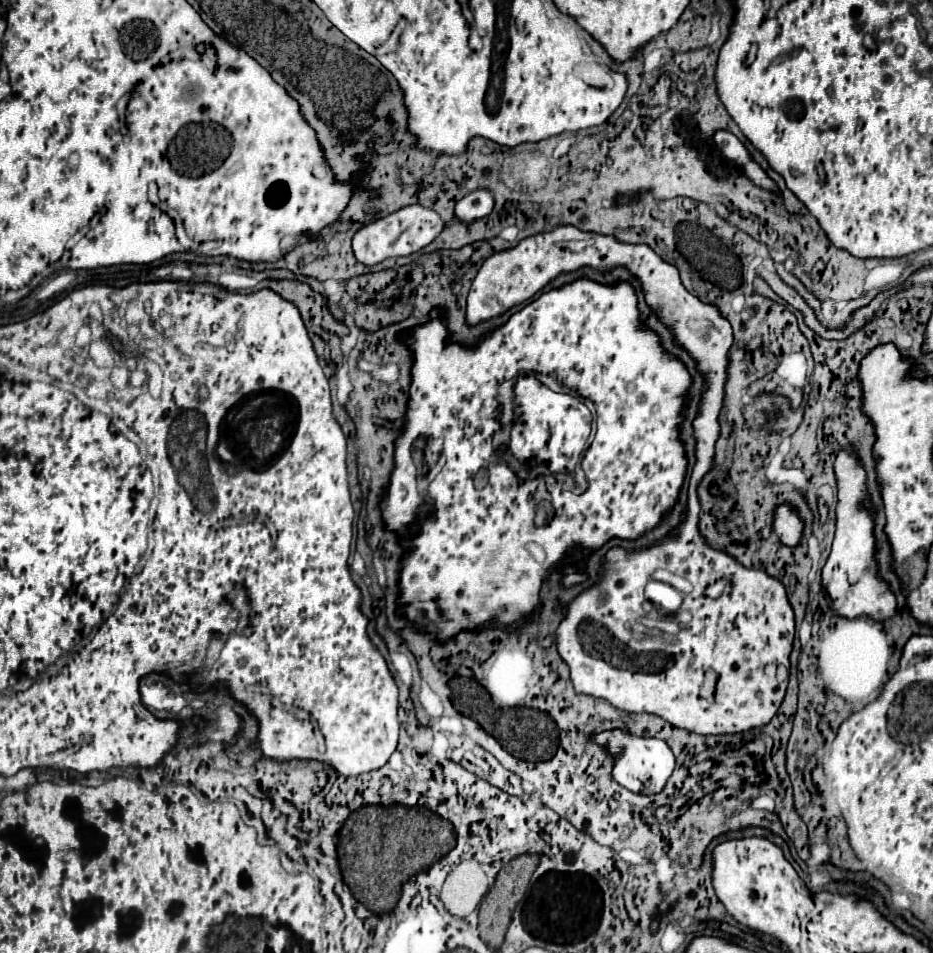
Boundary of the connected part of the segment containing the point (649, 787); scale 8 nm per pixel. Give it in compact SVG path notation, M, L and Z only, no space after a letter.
M609 729L591 735L593 743L603 747L607 755L613 759L613 779L623 785L629 791L635 793L659 793L665 787L665 781L669 779L673 767L675 767L675 757L671 749L667 747L665 741L653 739L653 737L637 737L631 735L627 729Z

